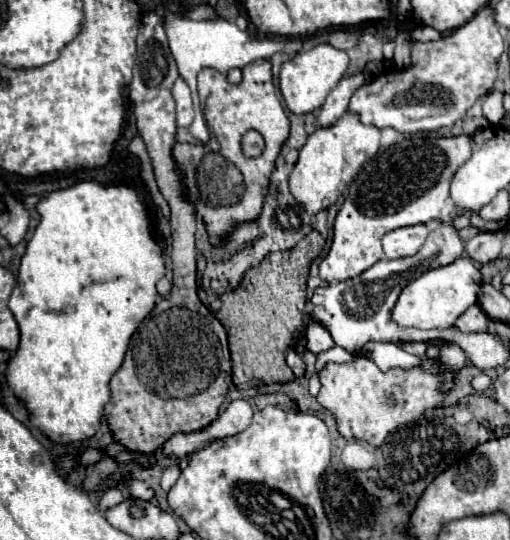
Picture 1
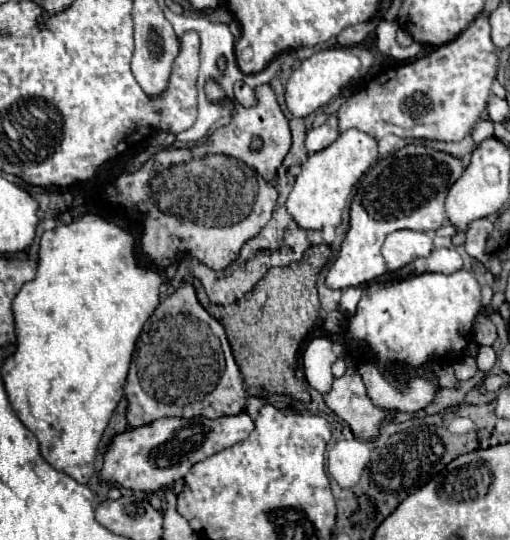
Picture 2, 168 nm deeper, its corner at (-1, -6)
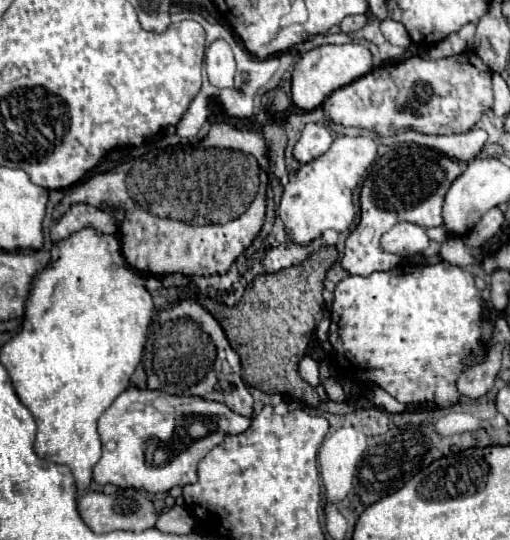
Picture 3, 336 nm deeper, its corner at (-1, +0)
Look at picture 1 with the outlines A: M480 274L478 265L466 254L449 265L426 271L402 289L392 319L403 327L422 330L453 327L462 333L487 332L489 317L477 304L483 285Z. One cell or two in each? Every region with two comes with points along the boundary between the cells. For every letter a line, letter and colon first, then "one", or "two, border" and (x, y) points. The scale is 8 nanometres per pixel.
A: two, border (477, 304), (472, 304), (453, 323), (453, 326)

